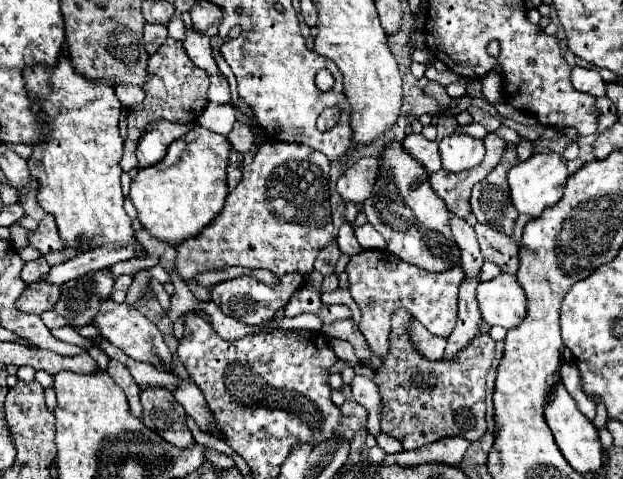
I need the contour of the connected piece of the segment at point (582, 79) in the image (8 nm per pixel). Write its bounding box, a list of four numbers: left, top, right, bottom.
[571,66,605,98]

